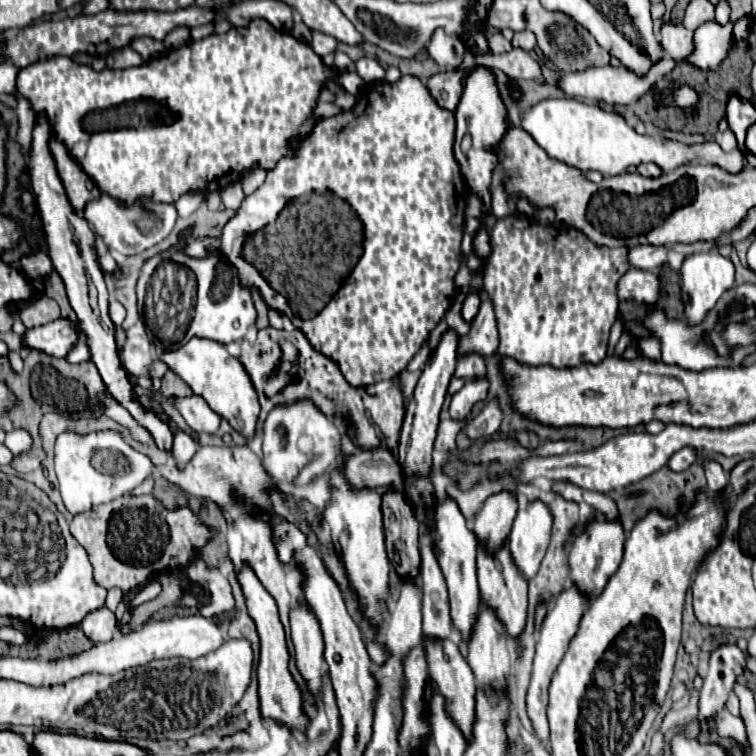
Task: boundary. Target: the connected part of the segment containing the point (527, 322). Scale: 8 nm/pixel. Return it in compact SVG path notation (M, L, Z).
M515 208L507 218L491 228L493 252L485 262L485 294L495 304L499 326L499 354L515 358L529 366L549 364L553 368L577 368L581 364L599 364L607 356L609 330L615 322L619 298L617 280L629 270L627 248L607 248L593 244L575 228L557 224L543 226L535 218L521 216Z

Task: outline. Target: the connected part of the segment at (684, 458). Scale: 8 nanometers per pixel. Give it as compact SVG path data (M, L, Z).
M681 448L679 452L675 452L675 456L671 456L671 460L667 462L667 466L669 466L673 472L683 472L683 470L687 470L695 460L697 460L697 456L695 456L695 450L693 450L693 448Z

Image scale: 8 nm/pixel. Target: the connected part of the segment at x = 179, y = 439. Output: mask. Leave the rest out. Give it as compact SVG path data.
M177 430L177 432L175 432L175 442L173 442L173 458L175 458L175 462L177 462L179 466L185 464L185 462L189 462L189 460L193 458L195 450L197 450L195 440L193 440L187 432Z

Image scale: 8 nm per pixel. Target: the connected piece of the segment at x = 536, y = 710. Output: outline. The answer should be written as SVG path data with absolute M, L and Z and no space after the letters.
M569 584L569 588L565 588L557 600L553 610L547 614L541 630L539 630L539 642L537 642L537 654L533 660L533 674L531 674L531 686L527 692L527 714L535 726L537 736L541 738L545 750L549 748L549 726L547 726L547 716L545 716L545 708L547 708L547 690L549 690L549 682L551 676L555 674L555 668L559 666L571 638L575 636L577 628L579 628L579 620L583 618L583 612L587 610L587 600L583 600L583 596L579 596L579 588L575 588L575 584Z

